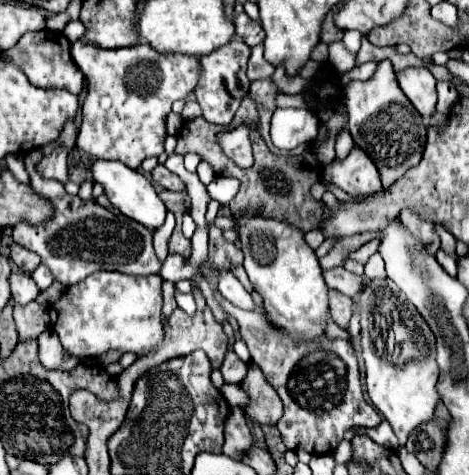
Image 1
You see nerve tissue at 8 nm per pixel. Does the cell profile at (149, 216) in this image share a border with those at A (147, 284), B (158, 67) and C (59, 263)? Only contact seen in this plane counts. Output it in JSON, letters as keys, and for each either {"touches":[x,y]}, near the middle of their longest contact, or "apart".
{"A":"apart","B":{"touches":[117,160]},"C":{"touches":[134,220]}}

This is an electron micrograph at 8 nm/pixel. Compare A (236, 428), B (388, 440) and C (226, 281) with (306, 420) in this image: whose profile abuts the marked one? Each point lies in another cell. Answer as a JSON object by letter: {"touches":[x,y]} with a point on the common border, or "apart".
{"A":"apart","B":{"touches":[367,426]},"C":{"touches":[234,304]}}

